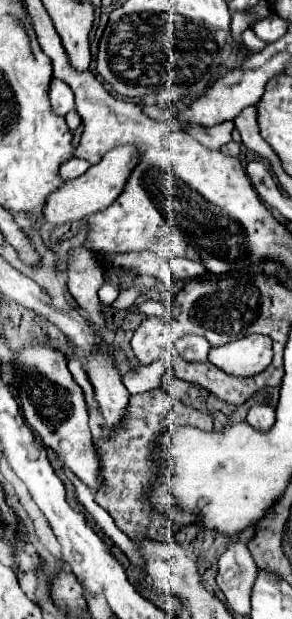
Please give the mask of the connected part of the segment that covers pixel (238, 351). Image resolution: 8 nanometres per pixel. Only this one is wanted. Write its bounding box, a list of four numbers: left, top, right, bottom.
[209,335,271,377]

